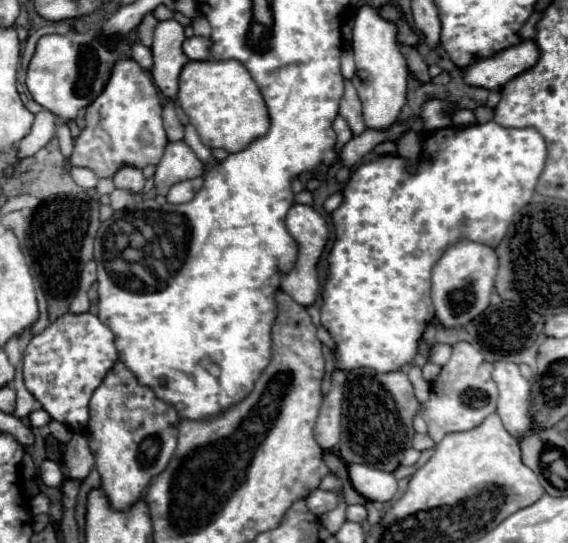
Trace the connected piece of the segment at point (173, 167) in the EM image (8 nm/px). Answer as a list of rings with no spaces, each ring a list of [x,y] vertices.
[[[185,141],[167,143],[165,155],[155,171],[155,189],[159,195],[167,195],[167,191],[175,183],[201,177],[203,173],[205,173],[203,163],[197,159],[197,155],[189,149]]]

